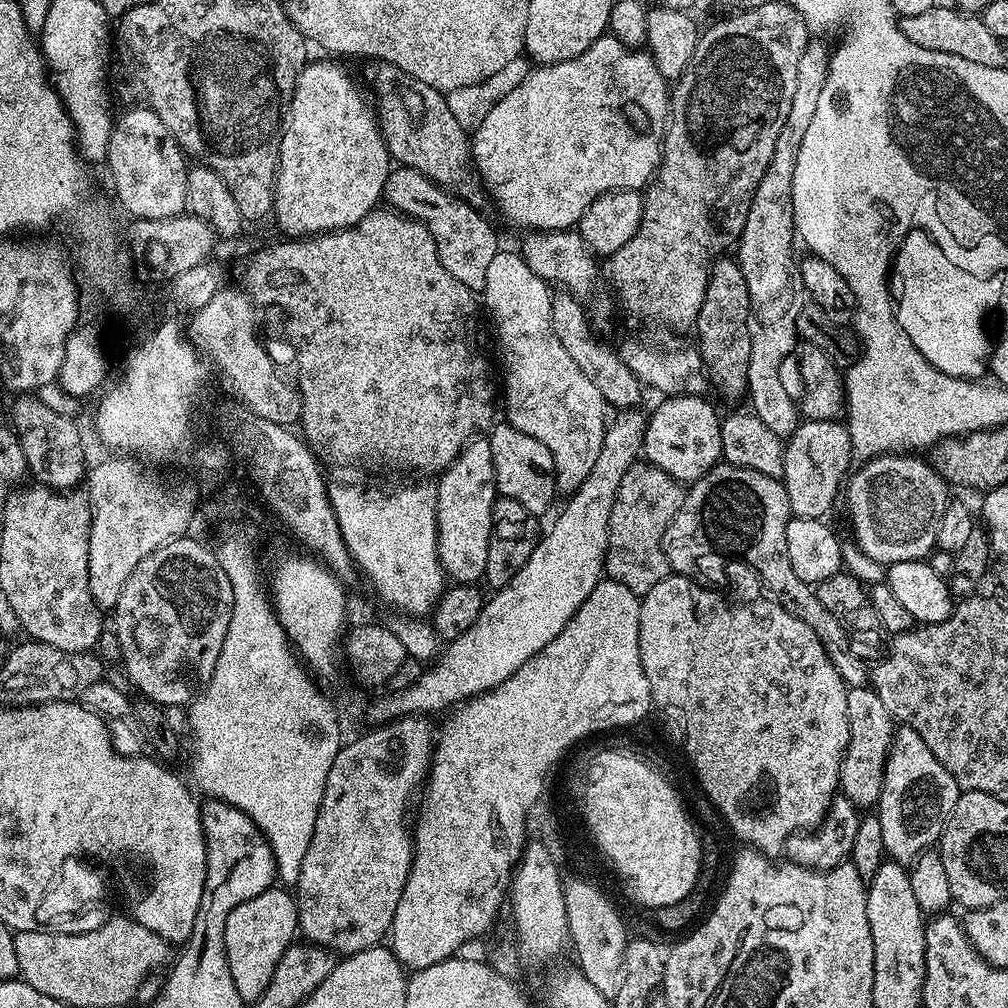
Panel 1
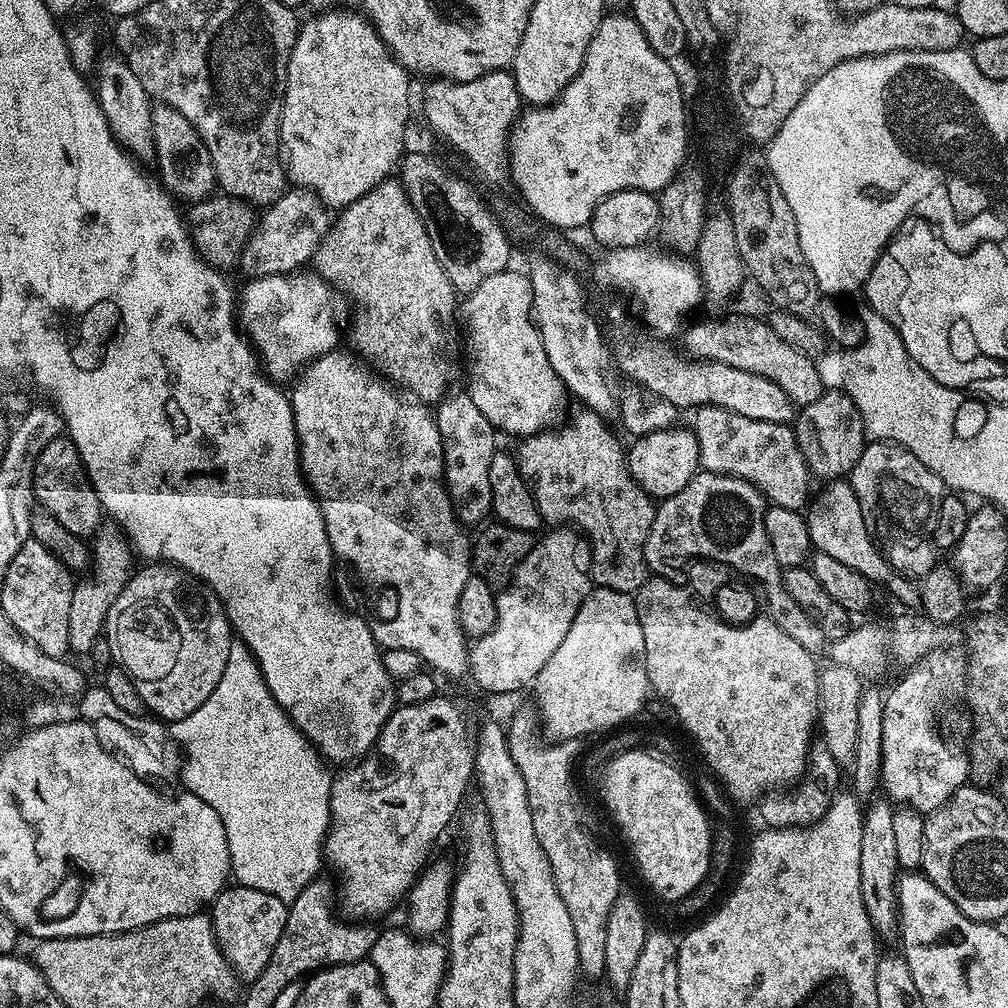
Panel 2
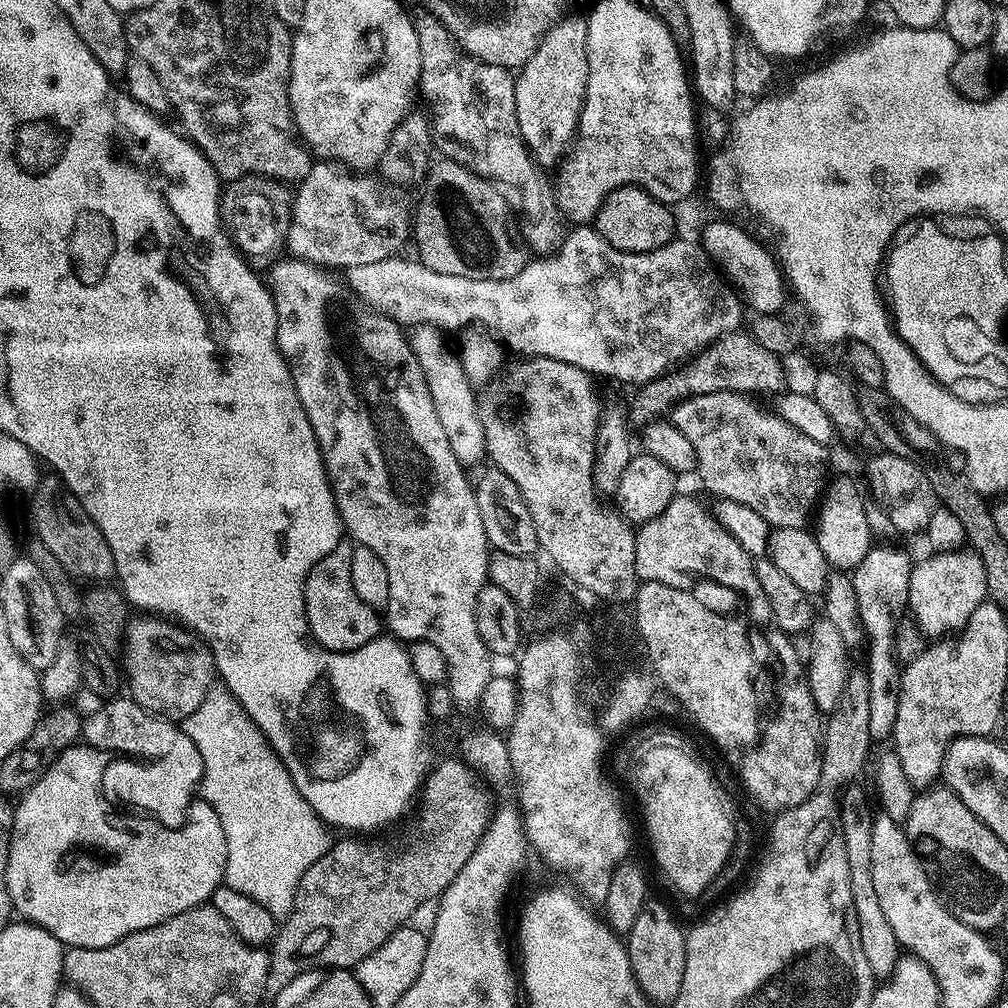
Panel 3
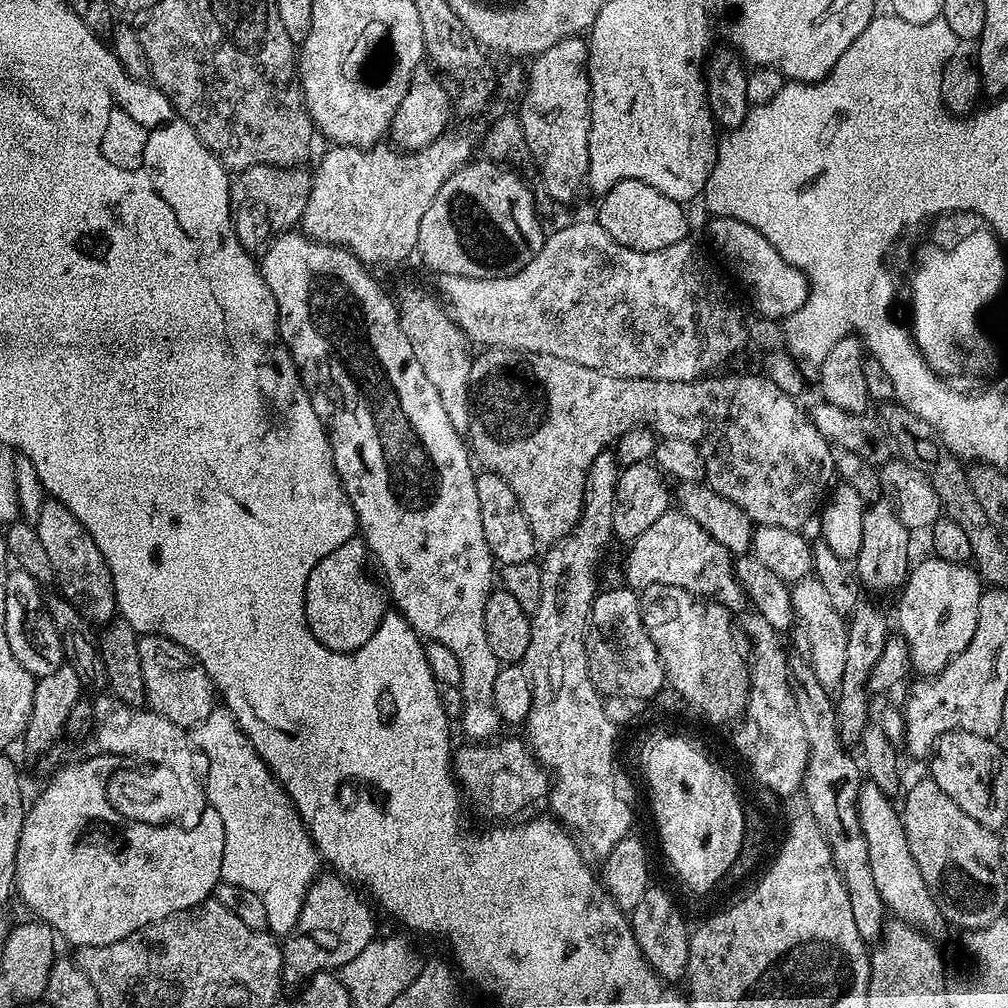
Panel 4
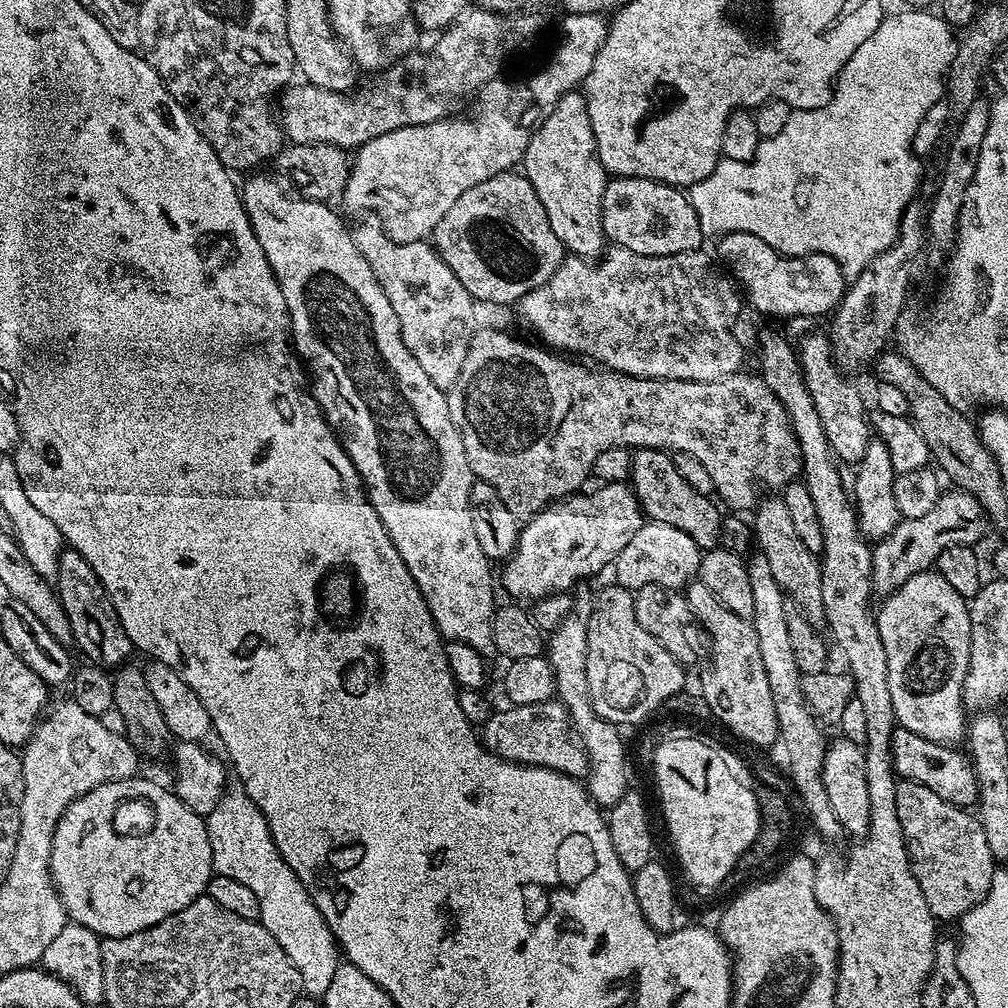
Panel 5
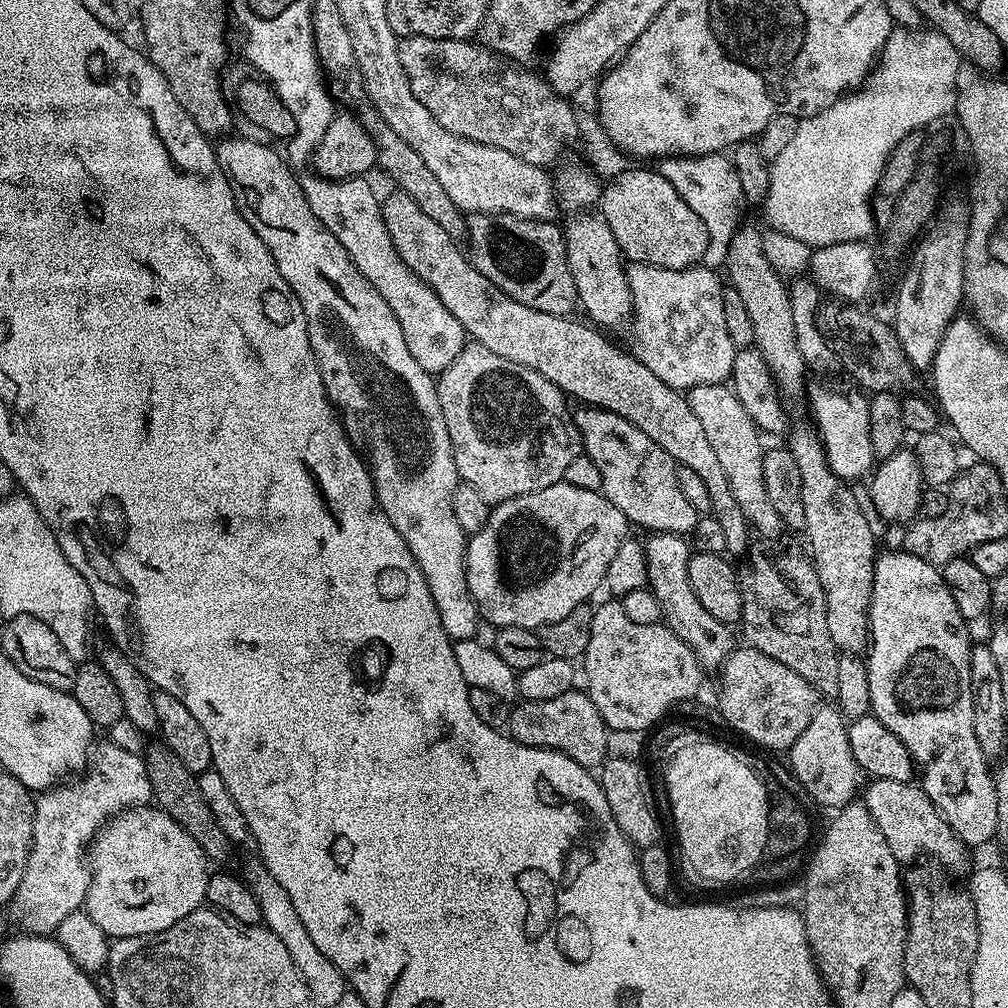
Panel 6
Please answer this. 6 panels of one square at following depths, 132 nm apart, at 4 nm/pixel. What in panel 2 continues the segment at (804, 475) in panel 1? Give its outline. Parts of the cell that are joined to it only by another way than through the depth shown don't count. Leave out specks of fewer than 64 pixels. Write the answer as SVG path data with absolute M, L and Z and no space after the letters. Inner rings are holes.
M825 390L817 400L803 405L799 409L798 419L795 421L794 429L797 444L805 456L805 462L808 464L811 475L816 478L821 476L824 482L847 477L851 473L852 467L858 462L858 458L862 454L866 443L864 423L858 414L858 406L854 406L854 402L845 392L835 390Z

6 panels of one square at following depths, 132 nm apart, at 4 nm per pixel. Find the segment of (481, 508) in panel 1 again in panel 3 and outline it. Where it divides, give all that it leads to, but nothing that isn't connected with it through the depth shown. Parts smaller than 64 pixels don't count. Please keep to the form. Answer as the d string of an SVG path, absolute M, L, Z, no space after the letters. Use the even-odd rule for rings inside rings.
M431 324L413 327L410 332L410 343L418 358L418 366L422 366L422 378L426 378L426 386L430 386L430 398L434 398L434 411L438 413L438 422L442 422L442 430L446 430L446 439L450 441L450 450L454 450L454 458L463 464L465 469L472 467L481 459L485 459L488 447L482 430L482 422L478 418L477 389L466 378L462 370L460 357L450 345L444 341L445 333Z

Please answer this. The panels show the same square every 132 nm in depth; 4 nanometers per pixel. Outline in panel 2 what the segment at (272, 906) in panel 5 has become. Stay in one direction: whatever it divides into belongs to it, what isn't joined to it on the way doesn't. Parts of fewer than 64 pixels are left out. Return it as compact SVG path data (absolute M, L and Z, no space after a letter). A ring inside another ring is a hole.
M234 642L230 646L230 658L226 658L226 670L222 670L222 678L218 678L218 686L214 686L214 694L194 710L194 714L186 714L186 718L173 720L170 724L172 739L180 745L182 753L182 781L183 787L193 792L206 806L214 806L214 814L222 818L222 826L226 830L226 842L232 859L231 875L235 883L241 888L253 888L264 890L266 894L274 894L274 898L290 902L302 894L304 887L312 880L317 879L316 872L322 868L324 854L324 839L328 836L330 826L330 790L332 789L332 776L328 772L329 765L322 759L319 751L313 748L311 740L305 738L300 727L291 720L278 706L276 699L272 697L272 689L266 686L266 682L260 673L258 662L252 657L252 651L246 645Z

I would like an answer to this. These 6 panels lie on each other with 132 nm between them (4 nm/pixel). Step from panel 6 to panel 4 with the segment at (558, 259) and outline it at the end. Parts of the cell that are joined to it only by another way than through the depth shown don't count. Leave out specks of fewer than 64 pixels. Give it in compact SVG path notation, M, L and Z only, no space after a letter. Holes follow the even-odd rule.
M480 158L477 164L464 164L446 178L418 229L416 252L432 274L506 278L522 271L542 250L546 228L540 225L537 201L511 170L503 163Z

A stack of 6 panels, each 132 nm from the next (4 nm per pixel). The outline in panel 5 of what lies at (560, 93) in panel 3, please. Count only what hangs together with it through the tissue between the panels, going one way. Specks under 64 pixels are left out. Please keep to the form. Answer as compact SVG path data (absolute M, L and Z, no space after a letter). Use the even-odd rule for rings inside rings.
M583 91L565 94L543 118L544 125L533 131L522 161L522 175L534 186L538 202L546 210L550 230L558 234L571 255L596 258L605 251L602 226L602 198L610 176L596 153L594 130Z

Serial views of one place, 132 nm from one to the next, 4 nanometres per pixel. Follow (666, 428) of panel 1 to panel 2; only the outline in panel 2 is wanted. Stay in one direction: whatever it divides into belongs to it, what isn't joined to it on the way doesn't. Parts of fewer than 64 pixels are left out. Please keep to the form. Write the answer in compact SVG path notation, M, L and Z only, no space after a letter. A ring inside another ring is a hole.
M673 426L666 431L635 437L627 449L628 470L634 482L653 498L663 498L678 494L696 477L700 468L700 450L698 438L691 427Z

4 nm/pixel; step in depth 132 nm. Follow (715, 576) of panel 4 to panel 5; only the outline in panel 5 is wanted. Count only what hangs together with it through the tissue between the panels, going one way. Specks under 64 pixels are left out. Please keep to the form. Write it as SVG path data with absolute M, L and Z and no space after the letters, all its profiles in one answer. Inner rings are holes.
M657 520L646 522L626 547L622 554L618 554L614 565L615 583L623 588L637 589L647 584L657 584L667 588L683 589L697 579L700 571L700 558L702 550L686 534L684 530L678 530L678 526L670 526L666 522Z

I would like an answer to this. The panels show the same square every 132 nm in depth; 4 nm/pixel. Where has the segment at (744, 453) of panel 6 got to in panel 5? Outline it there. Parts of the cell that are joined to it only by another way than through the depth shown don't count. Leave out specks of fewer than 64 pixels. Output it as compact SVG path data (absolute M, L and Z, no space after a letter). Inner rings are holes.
M765 499L755 509L754 515L754 540L756 544L760 543L759 551L766 558L766 562L770 562L770 574L774 574L774 582L778 582L778 586L793 605L796 603L801 608L797 609L805 620L809 620L816 629L823 629L825 622L822 574L817 553L806 550L802 538L798 538L797 532L794 531L794 521L790 519L790 510L784 505L783 499Z

